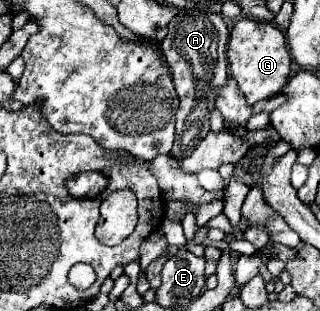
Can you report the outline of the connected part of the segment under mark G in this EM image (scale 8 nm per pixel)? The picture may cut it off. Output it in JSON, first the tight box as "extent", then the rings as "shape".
{"extent":[227,18,291,106],"shape":[[[241,18],[231,30],[227,54],[231,76],[237,80],[239,90],[245,94],[247,104],[253,106],[255,102],[265,100],[285,88],[291,70],[291,56],[285,46],[283,32],[277,30],[273,24]]]}

